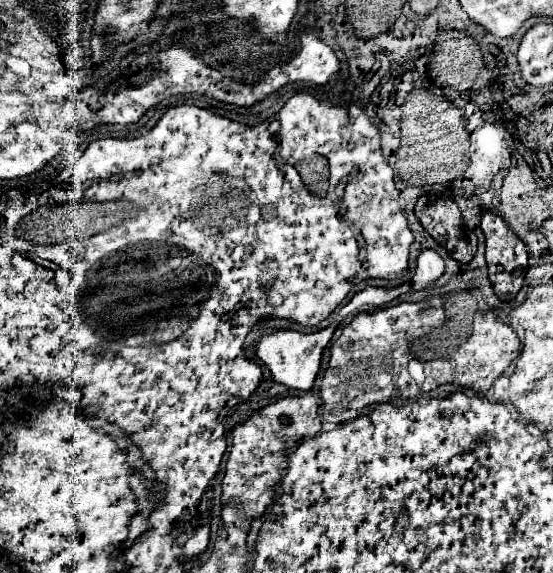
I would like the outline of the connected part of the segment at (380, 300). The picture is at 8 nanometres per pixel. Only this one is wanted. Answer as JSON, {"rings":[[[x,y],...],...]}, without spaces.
{"rings":[[[407,283],[407,285],[401,285],[401,287],[395,287],[395,289],[379,289],[379,287],[369,287],[369,289],[365,289],[365,291],[359,291],[357,295],[353,295],[353,299],[339,311],[339,315],[337,315],[337,323],[341,323],[349,313],[353,313],[355,309],[359,309],[359,307],[363,307],[363,305],[371,305],[371,307],[381,307],[381,305],[385,305],[385,303],[389,303],[389,301],[393,301],[395,297],[399,297],[399,295],[403,295],[403,293],[407,293],[411,289],[411,285]]]}

